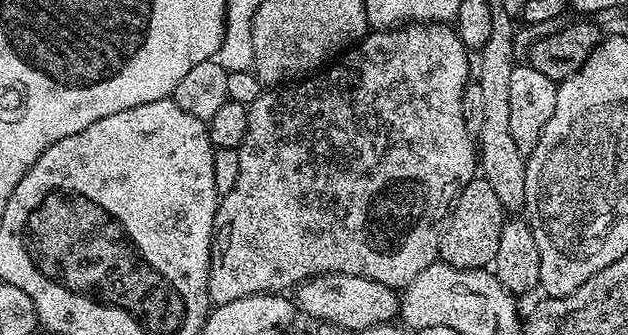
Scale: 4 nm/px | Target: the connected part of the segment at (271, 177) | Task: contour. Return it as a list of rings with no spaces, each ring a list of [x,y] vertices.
[[[413,22],[399,28],[393,28],[387,32],[369,32],[365,34],[355,46],[343,51],[343,53],[327,67],[327,70],[329,69],[328,74],[320,72],[315,76],[305,77],[295,84],[288,84],[283,88],[268,88],[261,92],[258,96],[258,100],[254,100],[254,104],[248,107],[246,140],[242,140],[242,144],[239,148],[238,180],[235,182],[234,188],[230,188],[230,192],[226,192],[221,197],[220,206],[216,209],[216,215],[214,216],[212,259],[210,260],[210,276],[208,277],[209,303],[221,306],[222,304],[230,304],[230,300],[238,300],[239,298],[254,296],[255,294],[288,292],[299,286],[301,282],[306,282],[310,278],[317,278],[319,274],[353,274],[354,276],[362,276],[370,280],[378,280],[382,284],[386,284],[393,288],[403,288],[410,285],[411,282],[415,280],[418,276],[418,272],[426,272],[426,268],[430,268],[430,264],[434,264],[438,261],[440,257],[439,240],[442,223],[448,218],[456,198],[462,190],[470,184],[472,178],[477,177],[478,174],[477,139],[466,128],[466,120],[462,116],[462,92],[468,87],[470,81],[470,75],[468,75],[468,58],[470,58],[470,51],[464,47],[462,40],[451,25],[442,22]]]

